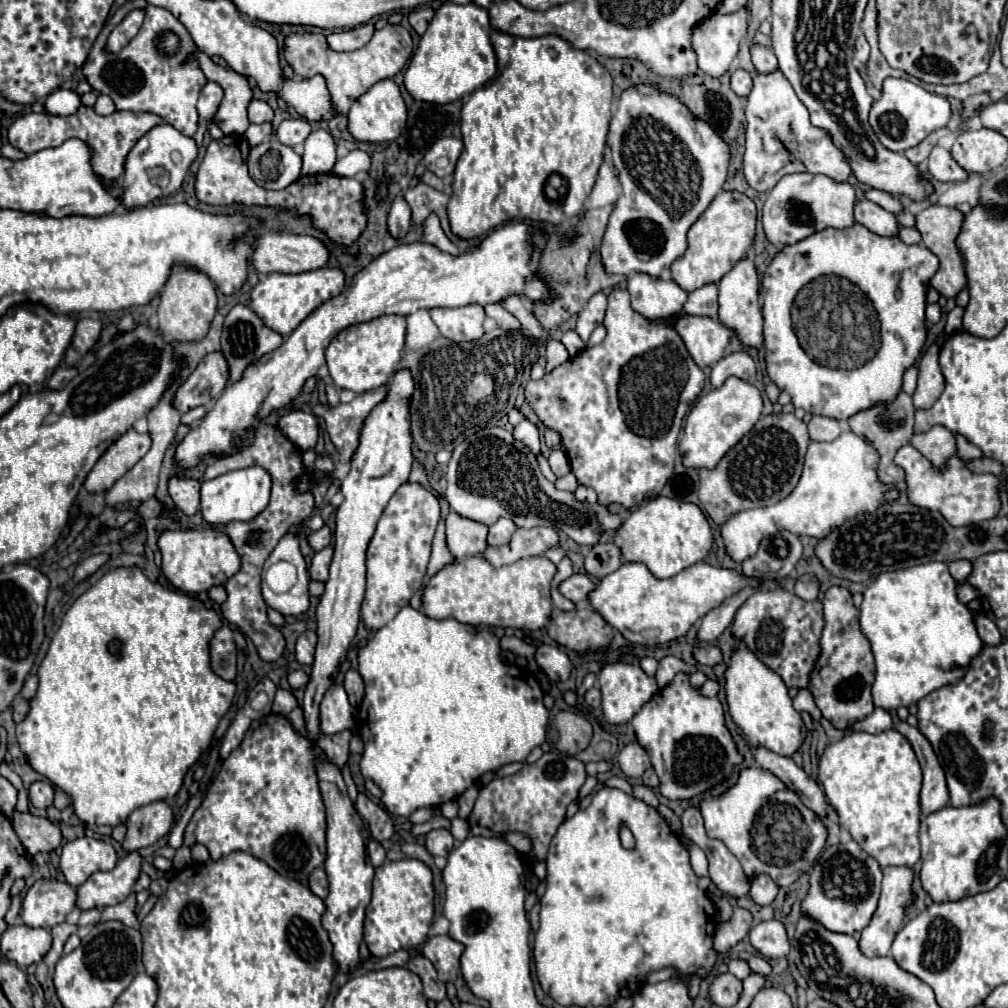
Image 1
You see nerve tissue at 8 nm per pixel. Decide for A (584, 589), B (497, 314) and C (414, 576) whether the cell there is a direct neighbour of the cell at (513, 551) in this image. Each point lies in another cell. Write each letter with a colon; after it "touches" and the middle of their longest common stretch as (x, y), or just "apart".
A: apart
B: apart
C: apart

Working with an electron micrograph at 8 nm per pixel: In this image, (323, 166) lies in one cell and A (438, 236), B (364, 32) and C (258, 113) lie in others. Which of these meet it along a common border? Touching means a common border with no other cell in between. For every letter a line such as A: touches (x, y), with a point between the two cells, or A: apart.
A: apart
B: apart
C: apart

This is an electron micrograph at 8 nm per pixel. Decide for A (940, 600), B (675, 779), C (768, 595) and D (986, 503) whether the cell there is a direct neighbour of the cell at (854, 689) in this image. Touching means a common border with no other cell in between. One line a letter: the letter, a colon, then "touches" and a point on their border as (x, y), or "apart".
A: touches (873, 657)
B: apart
C: touches (819, 642)
D: apart

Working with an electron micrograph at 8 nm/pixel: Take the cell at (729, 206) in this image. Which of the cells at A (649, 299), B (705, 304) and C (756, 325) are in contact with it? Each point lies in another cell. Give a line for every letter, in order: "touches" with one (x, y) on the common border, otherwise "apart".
A: touches (678, 284)
B: touches (702, 286)
C: touches (731, 268)

